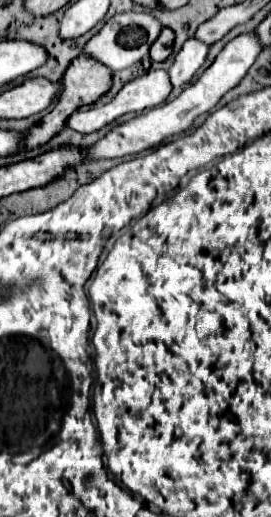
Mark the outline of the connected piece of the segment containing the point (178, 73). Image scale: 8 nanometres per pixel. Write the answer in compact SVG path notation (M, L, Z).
M191 37L185 41L183 49L177 53L173 67L169 69L169 77L173 87L181 87L185 85L195 73L197 69L205 63L205 57L209 53L209 45Z

